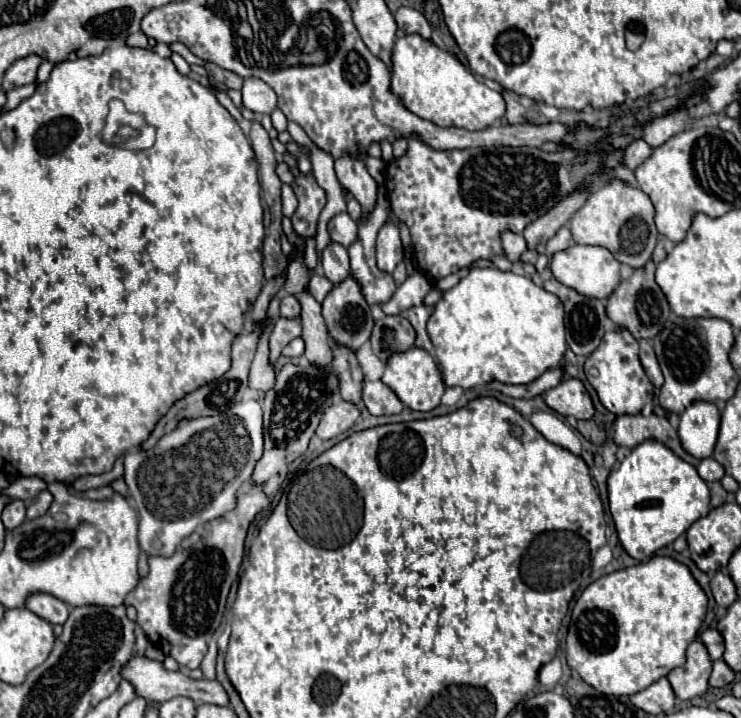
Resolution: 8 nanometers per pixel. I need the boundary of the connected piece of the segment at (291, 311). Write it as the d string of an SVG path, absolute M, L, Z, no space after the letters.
M286 295L282 299L282 303L280 303L280 315L288 317L288 319L300 317L300 303L298 303L298 299L292 297L292 295Z

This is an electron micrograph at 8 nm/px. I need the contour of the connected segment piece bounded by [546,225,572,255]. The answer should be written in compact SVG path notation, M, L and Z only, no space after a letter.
M564 225L552 239L548 239L546 241L546 251L548 251L548 255L554 255L556 251L562 251L562 249L566 249L568 245L570 245L570 241L572 241L572 235L570 235L570 229Z

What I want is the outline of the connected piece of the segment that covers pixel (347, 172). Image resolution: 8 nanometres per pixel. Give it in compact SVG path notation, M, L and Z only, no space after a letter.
M360 155L338 157L336 159L336 177L338 177L340 185L360 201L364 213L374 209L374 205L376 205L376 181L370 177L366 163Z

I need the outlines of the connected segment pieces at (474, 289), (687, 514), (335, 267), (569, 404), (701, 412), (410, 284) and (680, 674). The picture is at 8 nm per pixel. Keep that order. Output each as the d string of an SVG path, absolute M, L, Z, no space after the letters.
M472 267L466 277L462 277L452 289L444 291L428 319L428 335L434 343L446 387L458 385L472 389L494 379L510 385L526 385L538 379L546 369L558 367L566 351L562 301L536 285L530 277L500 271L496 267Z
M654 439L634 447L610 473L608 497L620 543L638 561L652 557L654 551L678 539L694 521L710 511L710 491L696 467Z
M328 243L328 247L322 251L322 269L324 269L324 275L334 285L344 281L348 277L348 273L350 273L348 249L344 249L344 245Z
M564 379L560 385L544 393L544 401L550 409L564 417L572 415L576 419L590 419L594 415L590 393L580 379Z
M696 401L680 415L678 437L682 447L696 459L712 455L720 427L720 411L714 403Z
M414 273L410 275L392 295L392 299L388 303L382 305L386 315L402 315L404 311L408 311L414 305L422 305L424 295L430 291L430 283L424 277L424 273Z
M694 639L686 651L686 663L682 667L672 669L668 679L674 687L678 699L692 699L704 695L708 689L708 677L712 673L712 659L704 649L700 639Z

